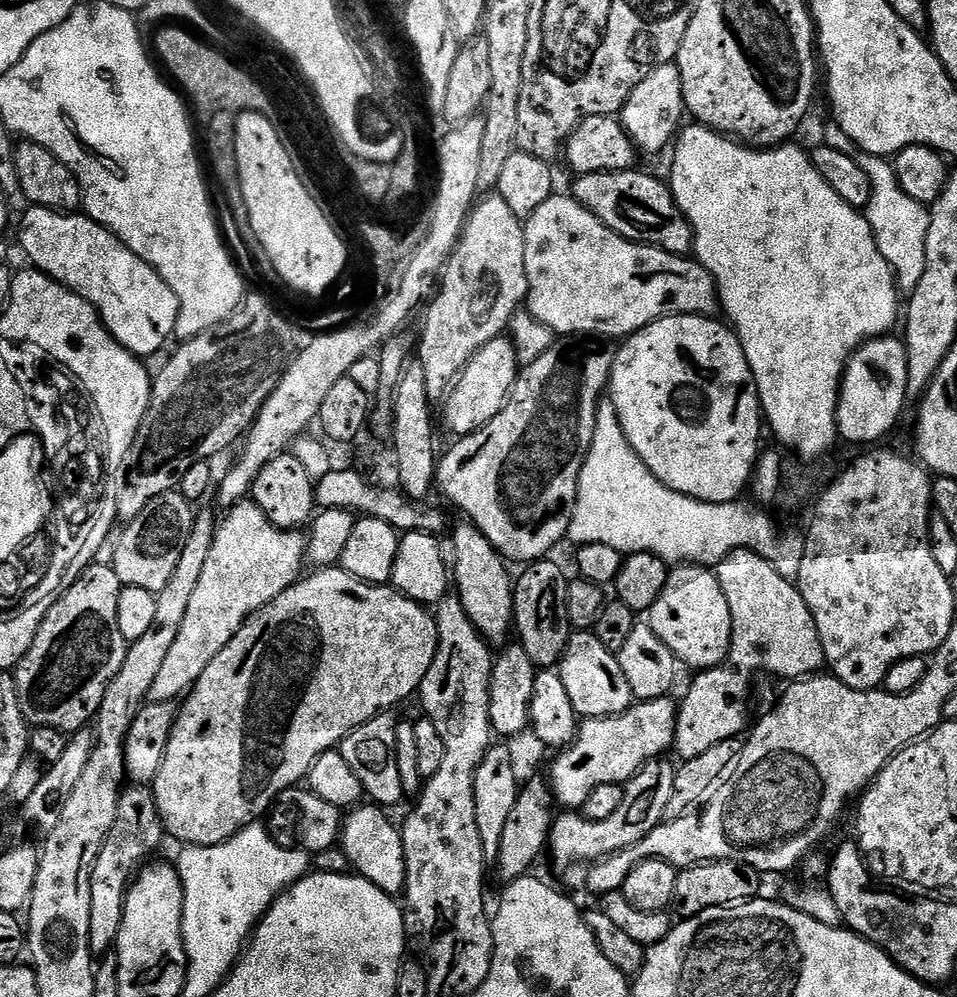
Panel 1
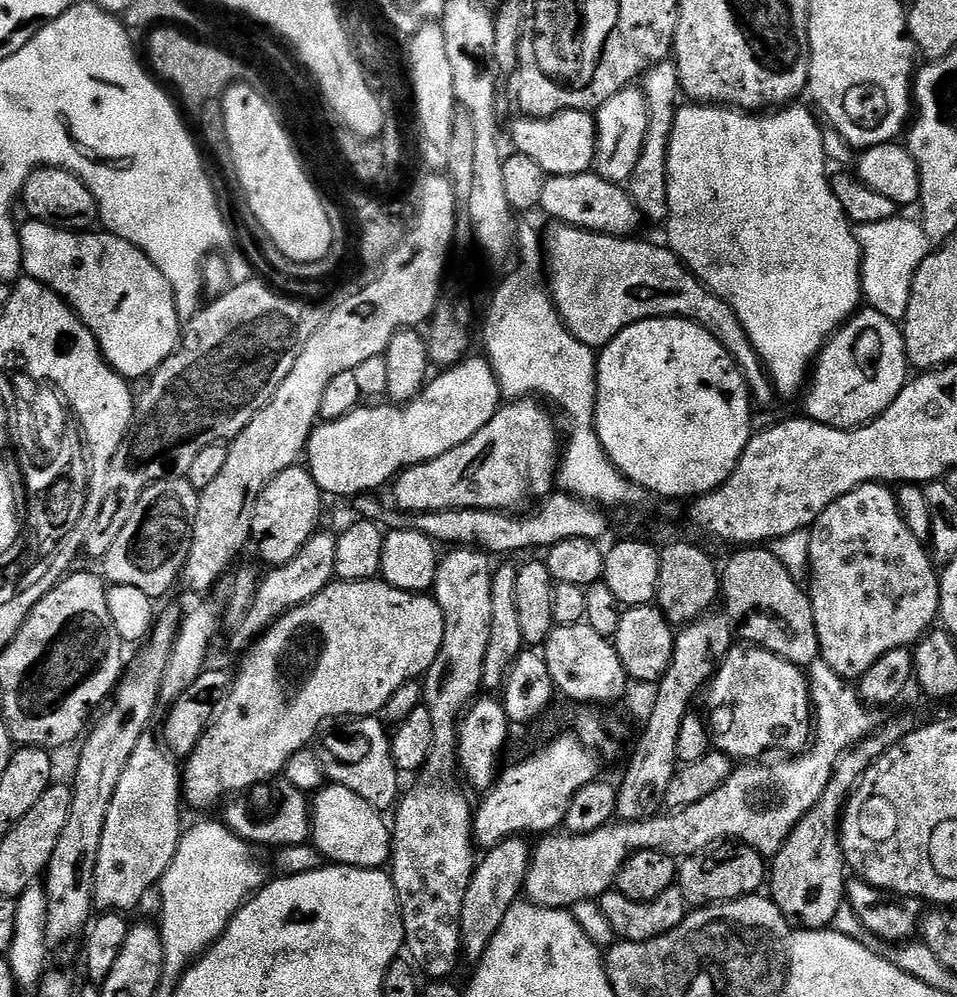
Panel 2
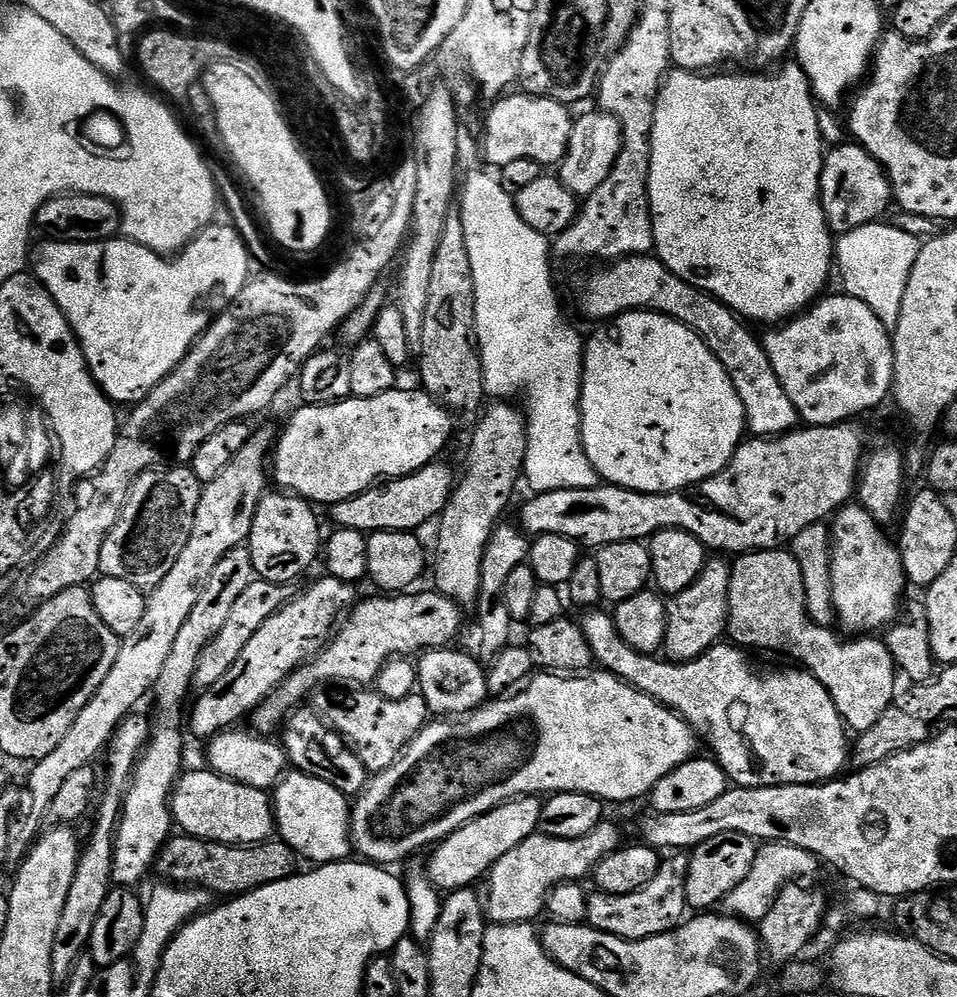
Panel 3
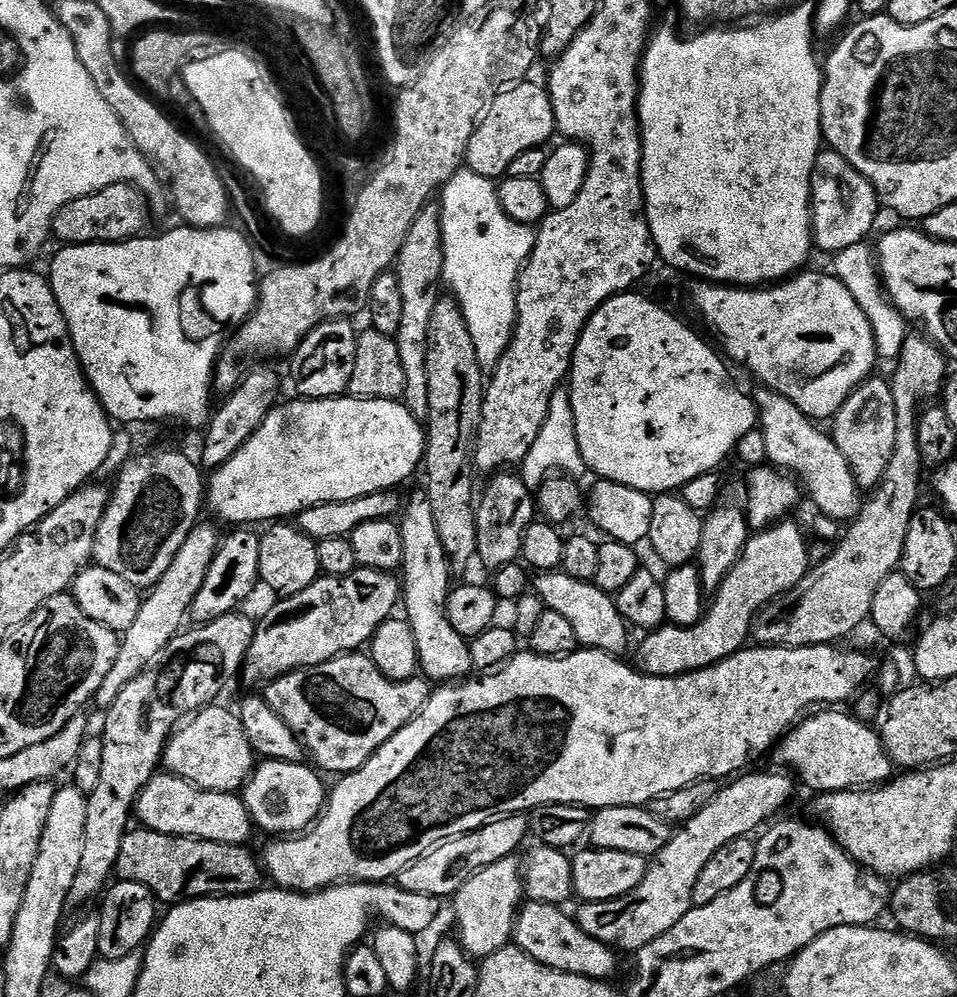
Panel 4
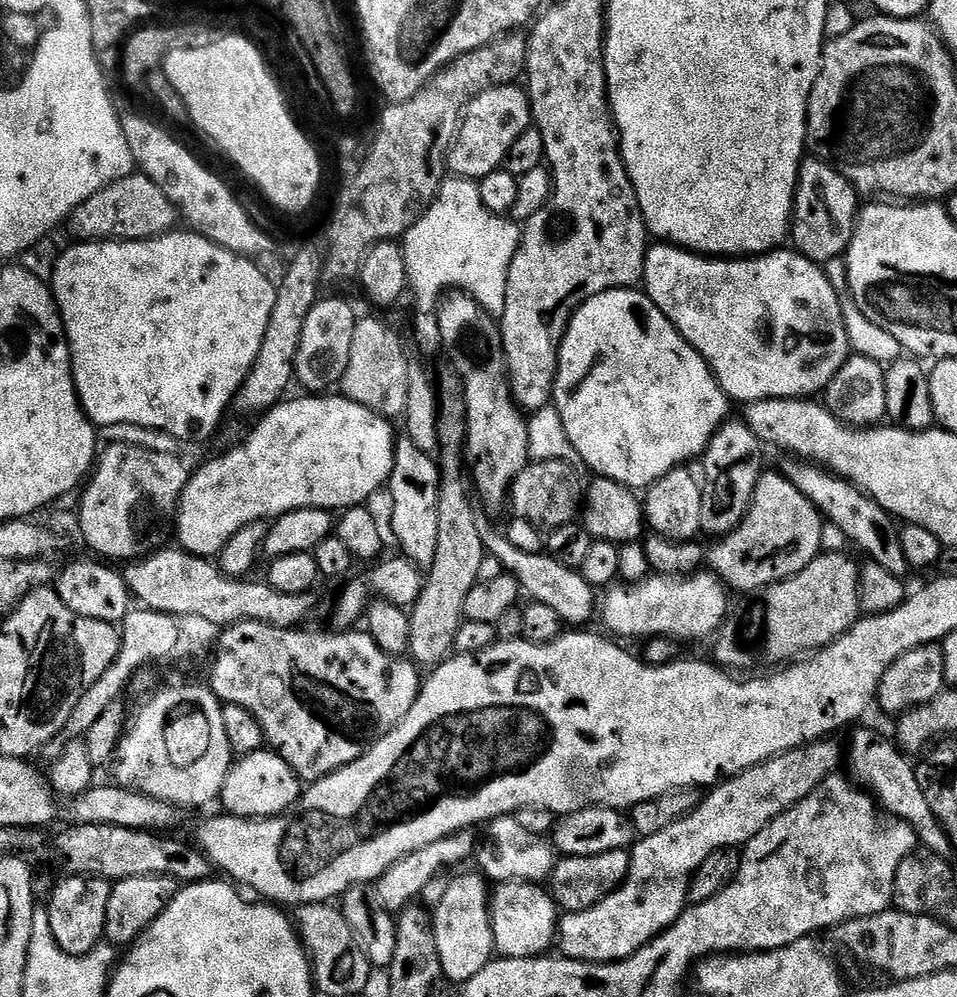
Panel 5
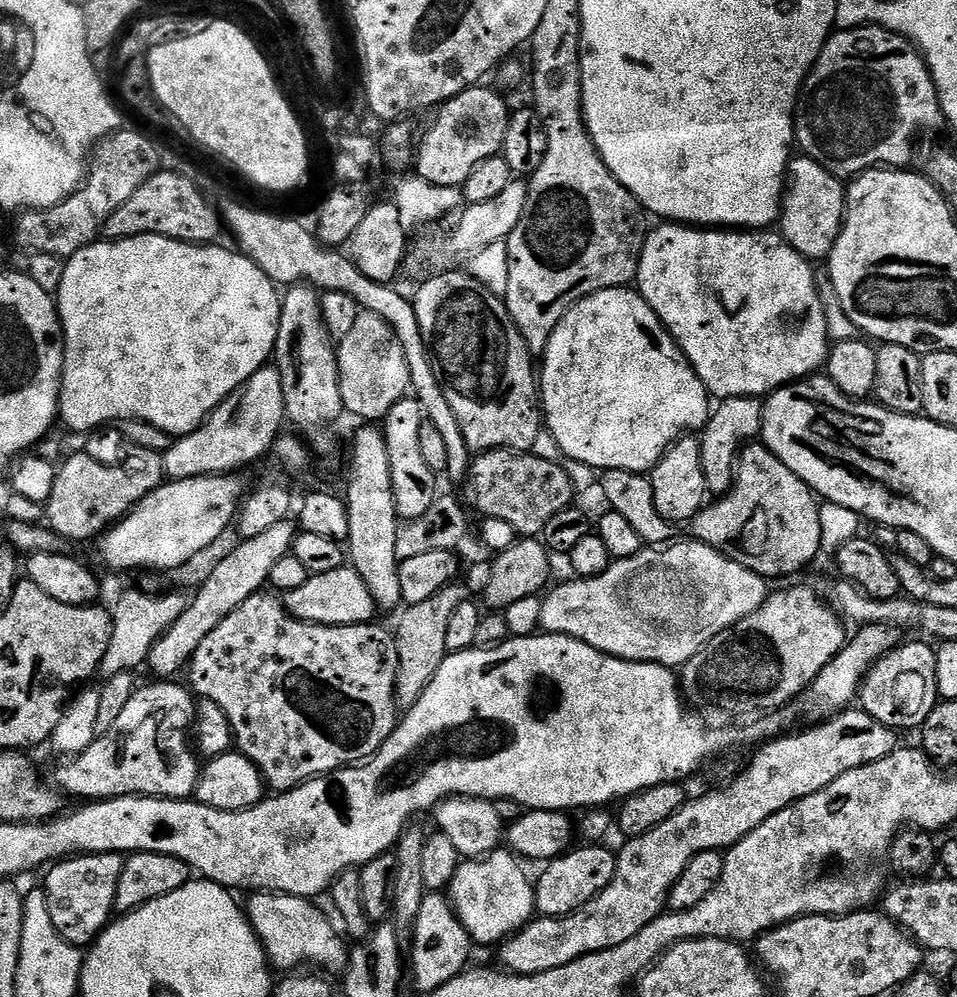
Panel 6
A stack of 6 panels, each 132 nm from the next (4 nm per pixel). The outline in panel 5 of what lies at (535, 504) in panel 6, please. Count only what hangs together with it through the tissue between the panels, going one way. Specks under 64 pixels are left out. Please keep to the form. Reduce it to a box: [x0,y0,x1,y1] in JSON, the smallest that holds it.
[510,458,586,530]

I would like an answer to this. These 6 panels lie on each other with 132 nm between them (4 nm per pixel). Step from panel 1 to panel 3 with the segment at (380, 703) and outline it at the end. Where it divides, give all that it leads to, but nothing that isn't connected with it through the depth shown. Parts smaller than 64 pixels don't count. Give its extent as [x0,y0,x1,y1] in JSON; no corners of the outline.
[255,591,464,734]

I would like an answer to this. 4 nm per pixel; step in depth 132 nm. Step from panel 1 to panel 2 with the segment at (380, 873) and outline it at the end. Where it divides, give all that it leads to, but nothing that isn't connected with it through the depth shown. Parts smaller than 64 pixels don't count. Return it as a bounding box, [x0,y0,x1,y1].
[311,783,392,869]

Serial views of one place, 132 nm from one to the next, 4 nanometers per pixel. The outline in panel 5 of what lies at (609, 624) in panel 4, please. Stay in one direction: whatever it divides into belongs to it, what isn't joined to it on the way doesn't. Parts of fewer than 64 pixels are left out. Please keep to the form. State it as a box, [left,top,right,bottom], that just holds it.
[477,515,598,628]

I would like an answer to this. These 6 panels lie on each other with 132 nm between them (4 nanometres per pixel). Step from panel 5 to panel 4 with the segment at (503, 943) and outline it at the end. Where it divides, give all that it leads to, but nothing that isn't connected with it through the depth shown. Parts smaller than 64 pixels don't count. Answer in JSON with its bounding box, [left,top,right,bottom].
[515,903,617,981]

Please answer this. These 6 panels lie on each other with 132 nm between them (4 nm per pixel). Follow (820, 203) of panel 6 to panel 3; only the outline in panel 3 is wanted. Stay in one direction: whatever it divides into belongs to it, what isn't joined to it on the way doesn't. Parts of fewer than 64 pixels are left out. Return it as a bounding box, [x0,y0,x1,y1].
[820,142,893,234]

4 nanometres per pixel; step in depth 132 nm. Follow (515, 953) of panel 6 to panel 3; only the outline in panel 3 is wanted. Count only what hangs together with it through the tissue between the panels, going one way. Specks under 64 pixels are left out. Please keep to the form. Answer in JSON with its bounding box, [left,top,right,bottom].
[588,856,689,940]

